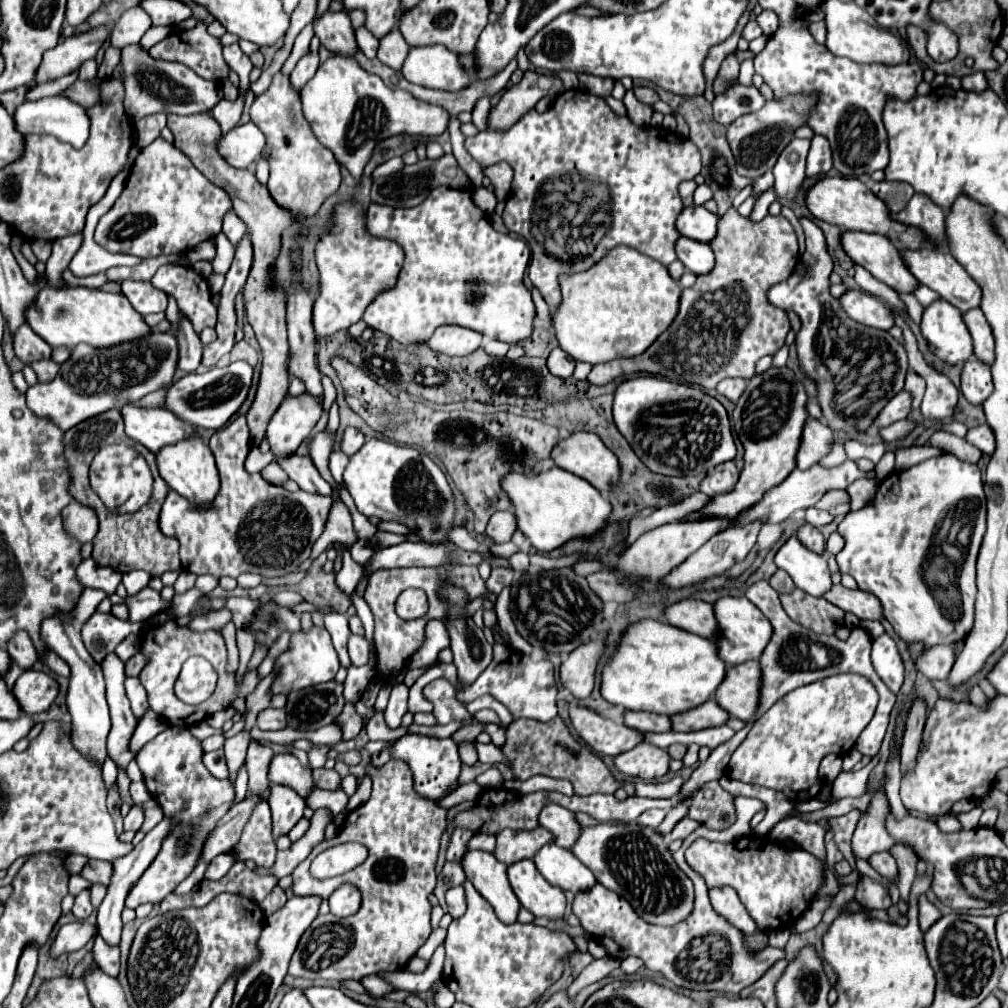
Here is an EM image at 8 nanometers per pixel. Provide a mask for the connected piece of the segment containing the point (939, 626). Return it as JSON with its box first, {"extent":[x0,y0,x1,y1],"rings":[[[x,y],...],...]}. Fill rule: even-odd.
{"extent":[837,454,985,650],"rings":[[[943,454],[939,458],[925,460],[909,470],[893,472],[885,480],[881,480],[875,498],[863,506],[861,510],[851,510],[841,522],[839,522],[839,534],[845,538],[843,550],[837,554],[839,570],[845,574],[851,574],[861,590],[867,590],[875,594],[883,604],[883,614],[895,628],[901,640],[905,640],[909,646],[915,642],[923,644],[923,650],[929,650],[937,644],[955,644],[973,628],[973,602],[975,602],[975,560],[977,550],[981,546],[981,538],[985,532],[985,494],[983,494],[983,480],[977,464],[959,460],[953,454]],[[959,502],[975,502],[975,516],[973,516],[973,530],[969,538],[969,548],[963,558],[963,564],[955,572],[957,580],[957,594],[947,594],[943,600],[939,600],[931,588],[923,580],[923,562],[927,560],[933,534],[937,526],[949,516],[951,510],[957,508]]]}

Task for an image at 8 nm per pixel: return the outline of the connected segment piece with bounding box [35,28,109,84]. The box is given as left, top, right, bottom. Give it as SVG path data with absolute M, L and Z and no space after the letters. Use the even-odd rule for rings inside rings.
M93 28L89 32L65 38L55 48L43 54L43 60L35 74L35 82L45 84L75 72L85 60L95 58L97 50L101 48L107 36L109 36L107 28Z

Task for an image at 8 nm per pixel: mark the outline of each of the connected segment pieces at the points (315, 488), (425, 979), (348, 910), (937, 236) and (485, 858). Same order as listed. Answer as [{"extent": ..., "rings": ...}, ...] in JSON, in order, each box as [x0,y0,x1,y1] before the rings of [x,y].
[{"extent":[277,454,333,496],"rings":[[[299,454],[279,456],[277,464],[289,474],[291,480],[295,480],[299,484],[301,490],[331,496],[331,492],[333,492],[331,486],[321,478],[321,474],[317,474],[317,468],[313,466],[309,456],[299,456]]]},{"extent":[379,946,445,992],"rings":[[[437,946],[429,966],[421,974],[413,974],[407,970],[397,970],[397,972],[379,972],[381,978],[385,978],[393,988],[401,988],[407,992],[427,992],[435,980],[441,978],[441,968],[443,968],[443,958],[445,958],[445,946]]]},{"extent":[329,884,361,916],"rings":[[[345,884],[345,886],[339,886],[331,896],[329,896],[329,908],[331,908],[331,914],[333,916],[351,916],[359,910],[361,906],[361,894],[355,886],[351,884]]]},{"extent":[895,194,945,246],"rings":[[[913,194],[909,204],[895,218],[899,222],[911,224],[911,226],[919,226],[939,246],[945,244],[945,214],[943,214],[941,206],[931,202],[929,196]]]},{"extent":[463,850,521,924],"rings":[[[471,850],[463,856],[463,870],[479,894],[493,906],[497,918],[505,924],[515,924],[521,904],[507,880],[507,866],[493,854]]]}]

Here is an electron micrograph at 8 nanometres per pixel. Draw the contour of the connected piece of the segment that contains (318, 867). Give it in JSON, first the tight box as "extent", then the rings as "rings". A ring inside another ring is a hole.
{"extent":[311,844,367,880],"rings":[[[337,844],[321,852],[311,862],[311,876],[317,880],[333,878],[361,866],[367,858],[367,848],[363,844]]]}

